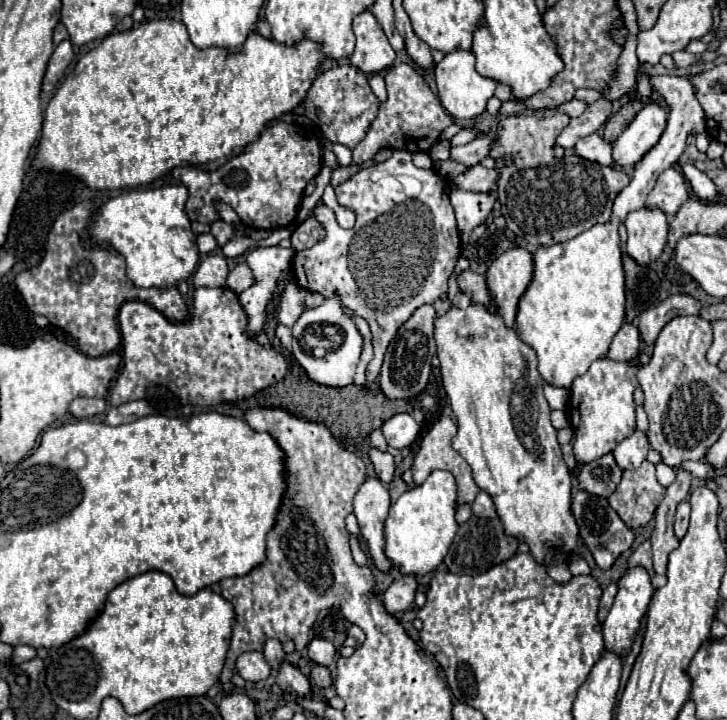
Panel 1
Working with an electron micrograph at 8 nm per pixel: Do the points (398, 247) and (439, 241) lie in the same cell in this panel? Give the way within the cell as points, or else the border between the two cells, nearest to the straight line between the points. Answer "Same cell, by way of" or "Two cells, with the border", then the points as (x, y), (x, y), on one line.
Same cell, by way of (417, 245)

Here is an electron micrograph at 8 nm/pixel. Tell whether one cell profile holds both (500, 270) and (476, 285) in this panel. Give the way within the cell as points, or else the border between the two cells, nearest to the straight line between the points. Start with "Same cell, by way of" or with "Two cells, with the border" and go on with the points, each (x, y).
Two cells, with the border (485, 274), (487, 285), (489, 286), (489, 291), (491, 291), (494, 299), (493, 306)

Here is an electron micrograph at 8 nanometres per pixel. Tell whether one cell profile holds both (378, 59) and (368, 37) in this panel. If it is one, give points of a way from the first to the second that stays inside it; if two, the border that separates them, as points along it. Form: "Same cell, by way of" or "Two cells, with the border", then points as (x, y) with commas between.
Same cell, by way of (378, 47)

